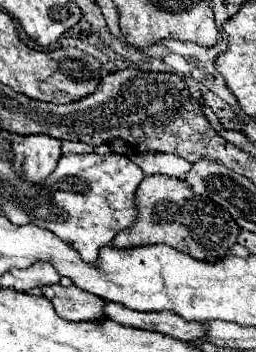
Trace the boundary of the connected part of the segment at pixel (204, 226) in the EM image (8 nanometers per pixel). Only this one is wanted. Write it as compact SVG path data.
M164 174L146 176L138 190L136 190L136 222L118 232L112 246L116 248L136 248L136 246L150 246L150 244L166 244L172 246L196 260L202 262L216 262L230 254L230 248L236 244L240 234L238 224L232 216L206 196L198 196L190 192L190 188L178 180Z

